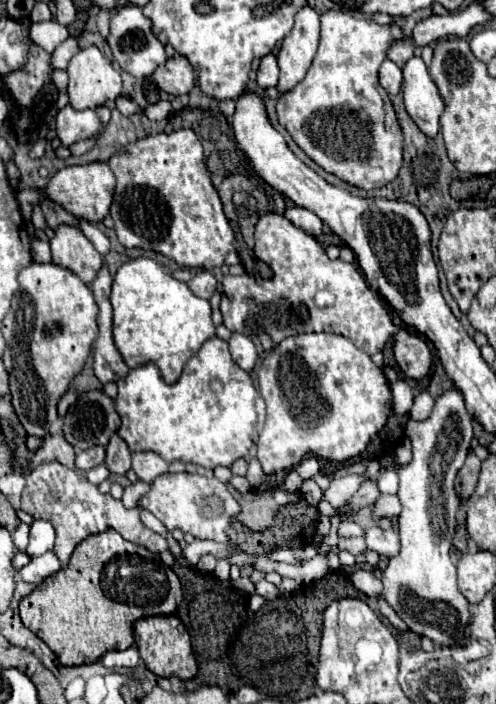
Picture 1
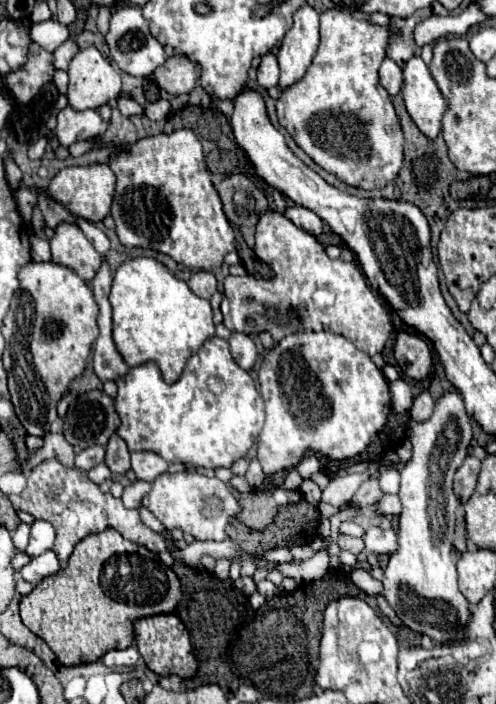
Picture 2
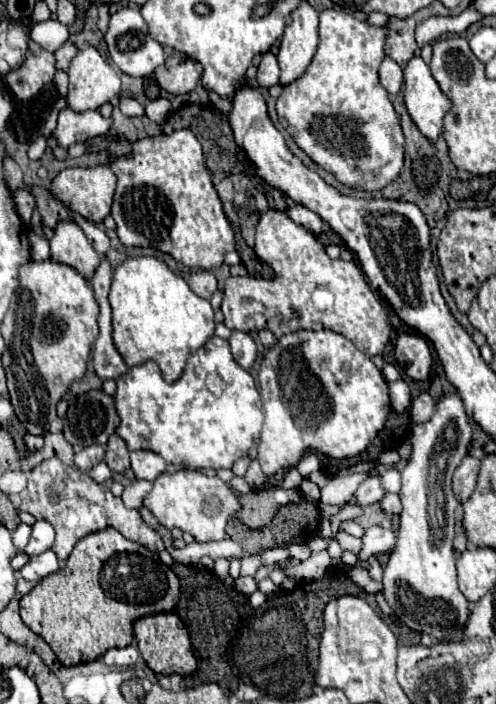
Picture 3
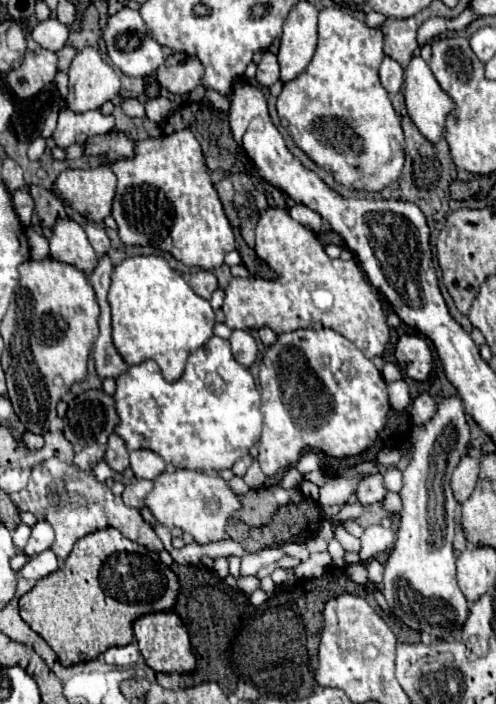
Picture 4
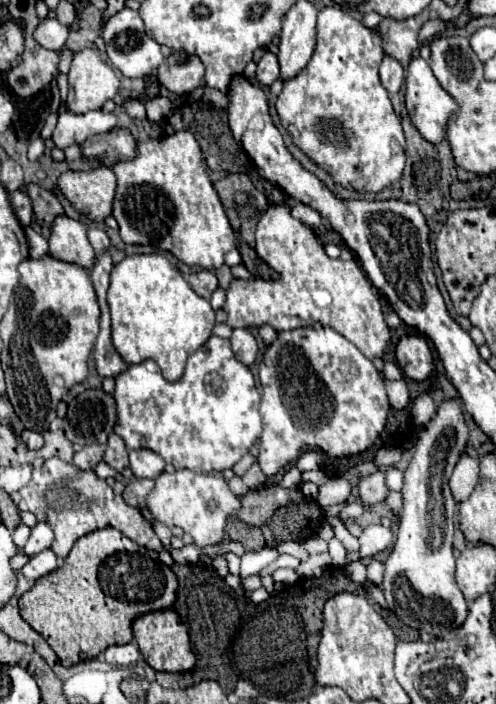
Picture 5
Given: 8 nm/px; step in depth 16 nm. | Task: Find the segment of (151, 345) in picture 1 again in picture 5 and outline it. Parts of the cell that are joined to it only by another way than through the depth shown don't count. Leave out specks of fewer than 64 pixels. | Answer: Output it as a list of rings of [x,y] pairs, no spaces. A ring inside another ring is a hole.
[[[134,254],[118,262],[110,272],[108,306],[112,318],[112,344],[126,364],[152,358],[166,380],[182,376],[188,348],[200,348],[214,328],[214,310],[182,278],[180,270],[164,254]]]

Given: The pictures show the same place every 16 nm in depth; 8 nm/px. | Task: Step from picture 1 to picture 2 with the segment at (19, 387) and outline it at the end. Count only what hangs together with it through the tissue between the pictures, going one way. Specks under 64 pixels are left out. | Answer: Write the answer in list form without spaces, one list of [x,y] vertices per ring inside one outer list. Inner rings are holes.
[[[30,262],[20,268],[20,288],[2,324],[8,390],[18,420],[28,434],[44,436],[54,422],[56,404],[72,380],[84,374],[92,342],[98,336],[98,304],[92,288],[72,268],[56,262]]]

